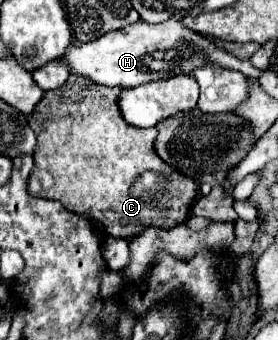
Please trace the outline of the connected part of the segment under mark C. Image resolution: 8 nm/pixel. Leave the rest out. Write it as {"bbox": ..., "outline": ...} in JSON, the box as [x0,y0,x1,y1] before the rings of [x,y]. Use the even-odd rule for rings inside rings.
{"bbox":[28,75,198,239],"outline":[[[70,75],[60,89],[44,93],[42,101],[28,117],[28,123],[38,137],[28,191],[36,197],[60,201],[72,213],[86,213],[92,219],[100,221],[106,227],[108,235],[128,239],[146,227],[168,229],[182,223],[198,193],[198,185],[194,181],[172,181],[174,169],[168,167],[154,151],[154,139],[158,131],[128,125],[118,107],[120,93],[122,87],[96,85],[88,77],[76,75]]]}

